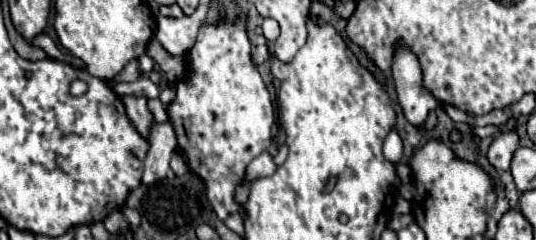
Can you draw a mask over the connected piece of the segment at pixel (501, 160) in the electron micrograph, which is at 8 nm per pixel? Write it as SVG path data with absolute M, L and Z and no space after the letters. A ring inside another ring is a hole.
M511 129L511 131L505 131L505 133L501 133L499 137L493 139L493 143L487 151L487 157L489 157L489 161L495 169L507 171L509 165L511 165L513 153L517 149L519 149L519 135L517 135L515 129Z

